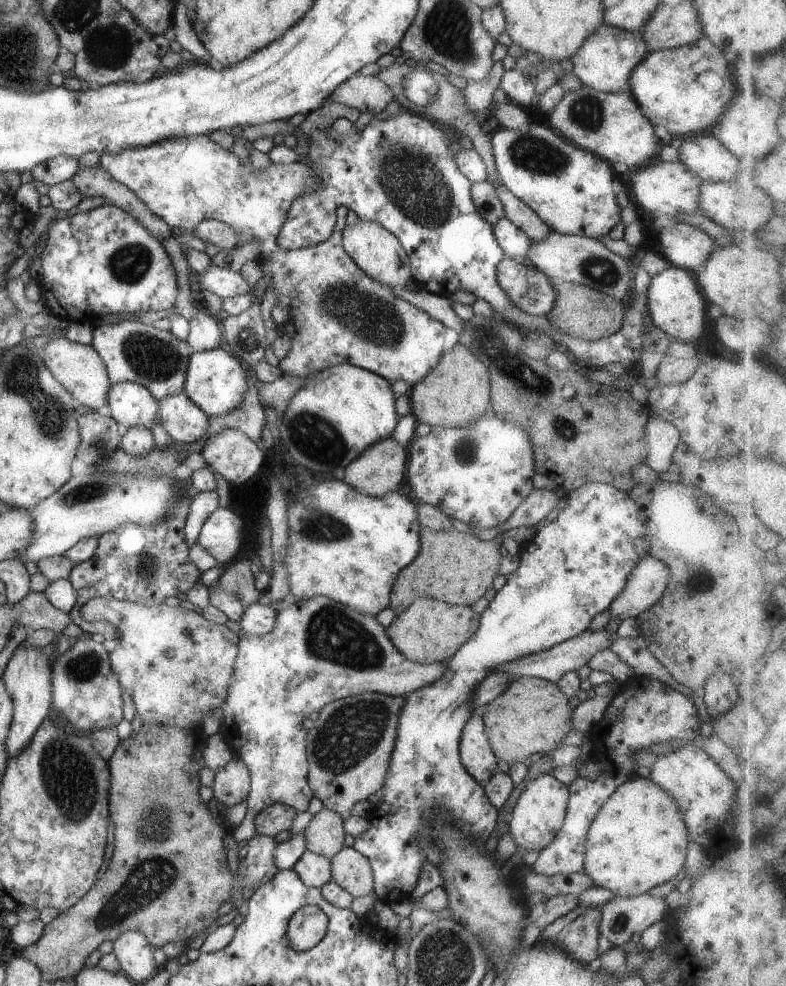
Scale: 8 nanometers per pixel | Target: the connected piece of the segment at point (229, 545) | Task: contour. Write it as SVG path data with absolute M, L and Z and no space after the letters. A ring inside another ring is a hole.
M218 507L206 518L197 544L209 552L219 566L230 566L239 554L244 522L228 507Z

